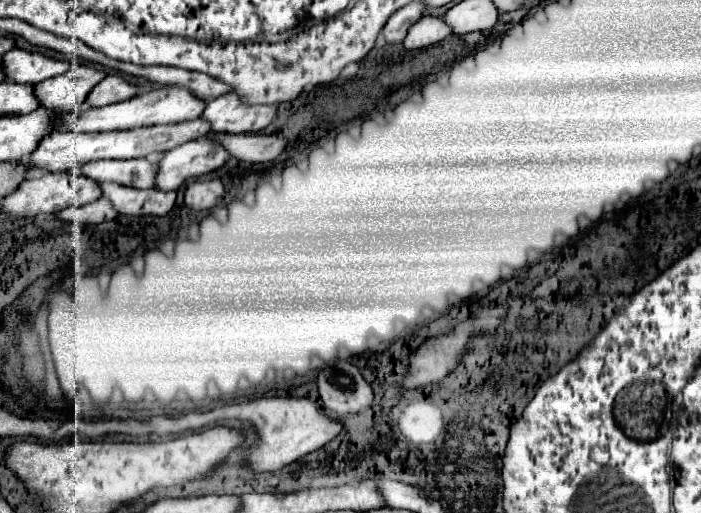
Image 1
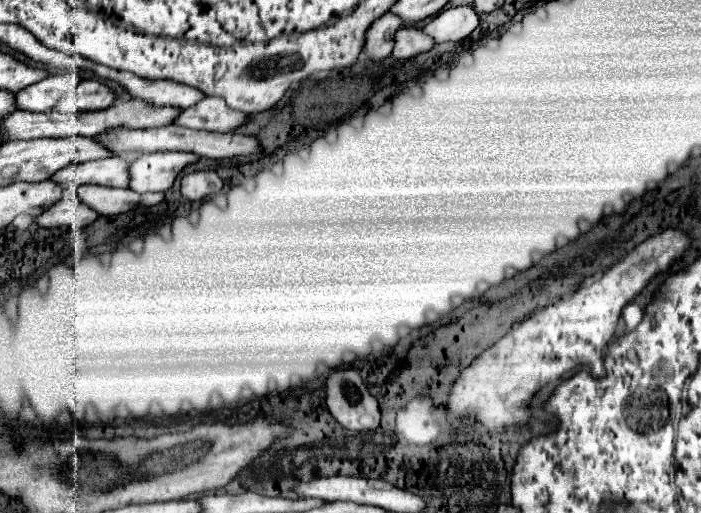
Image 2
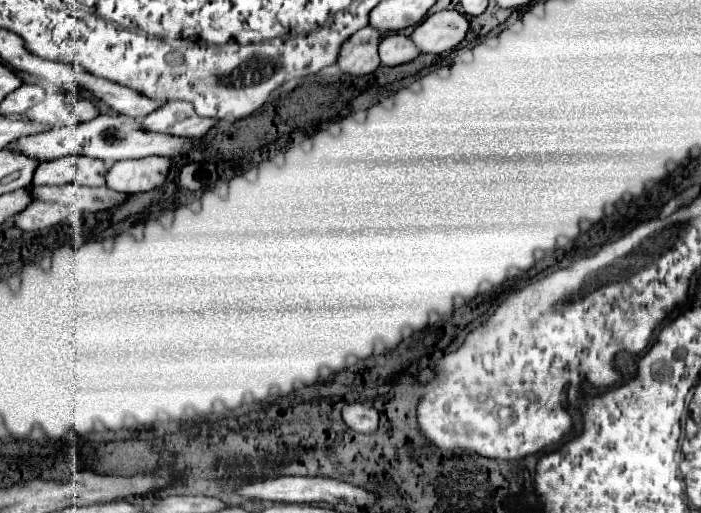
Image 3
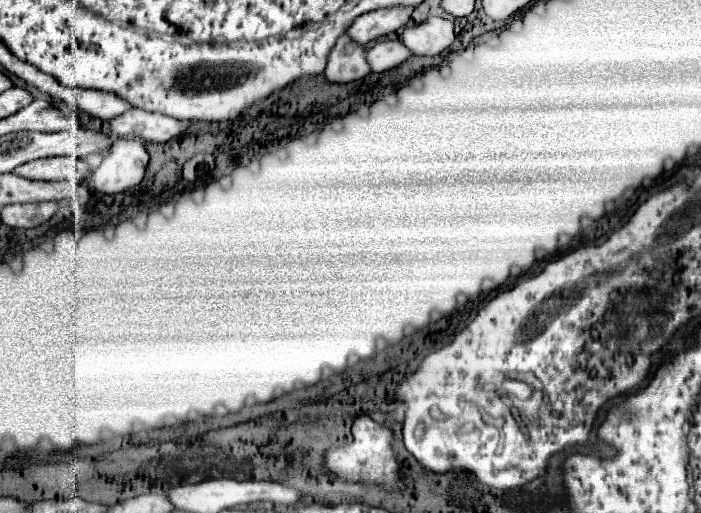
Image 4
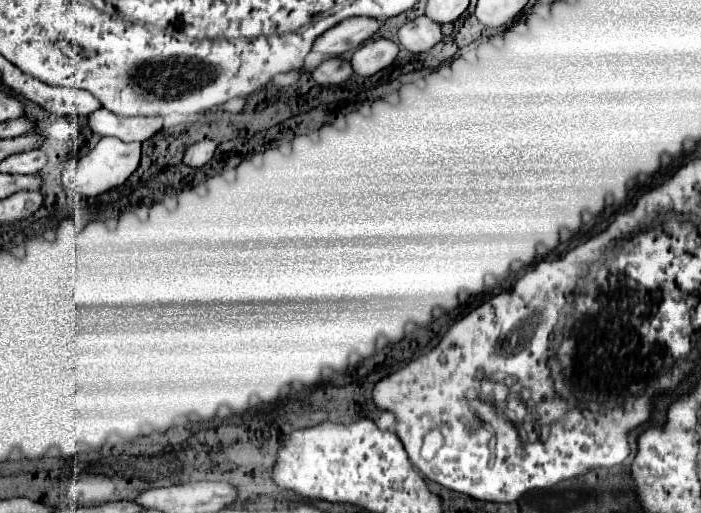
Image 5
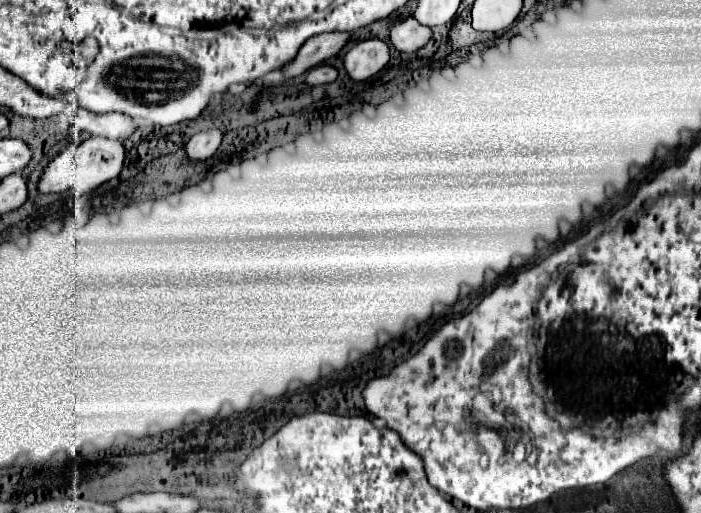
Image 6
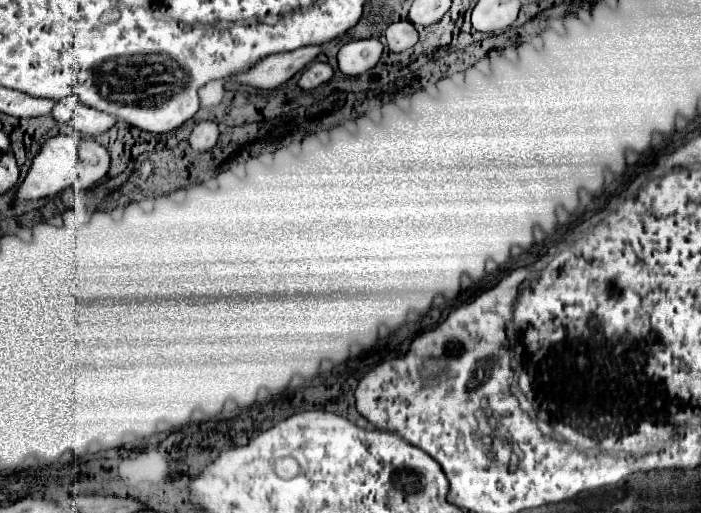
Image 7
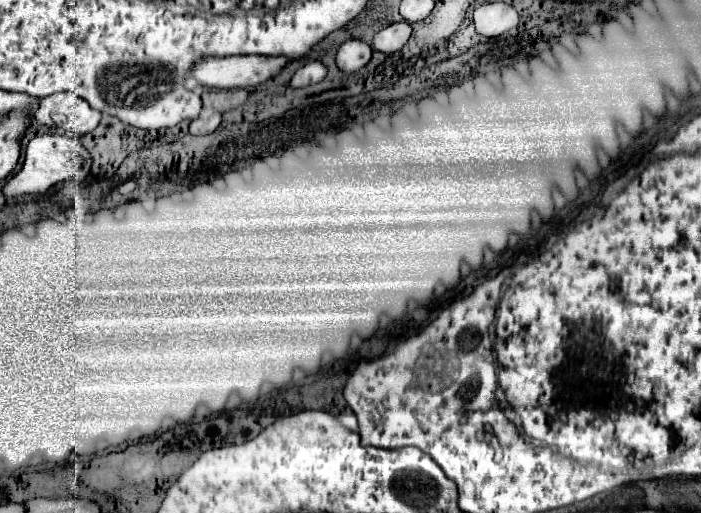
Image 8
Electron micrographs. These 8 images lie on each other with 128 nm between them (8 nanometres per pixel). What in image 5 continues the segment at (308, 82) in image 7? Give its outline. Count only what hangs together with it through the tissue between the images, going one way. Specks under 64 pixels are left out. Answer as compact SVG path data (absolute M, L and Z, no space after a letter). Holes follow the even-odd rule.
M326 58L314 72L312 78L318 84L342 84L352 76L350 62L340 60L340 58Z

